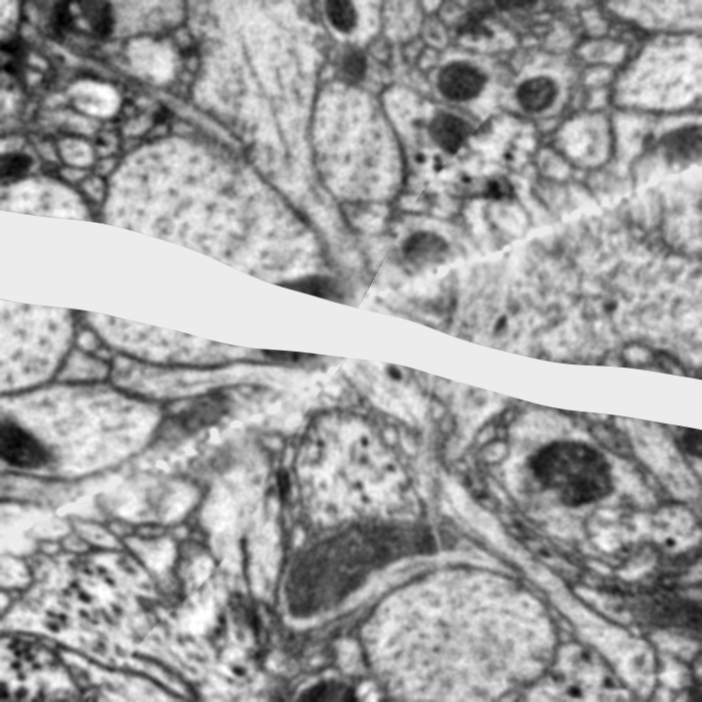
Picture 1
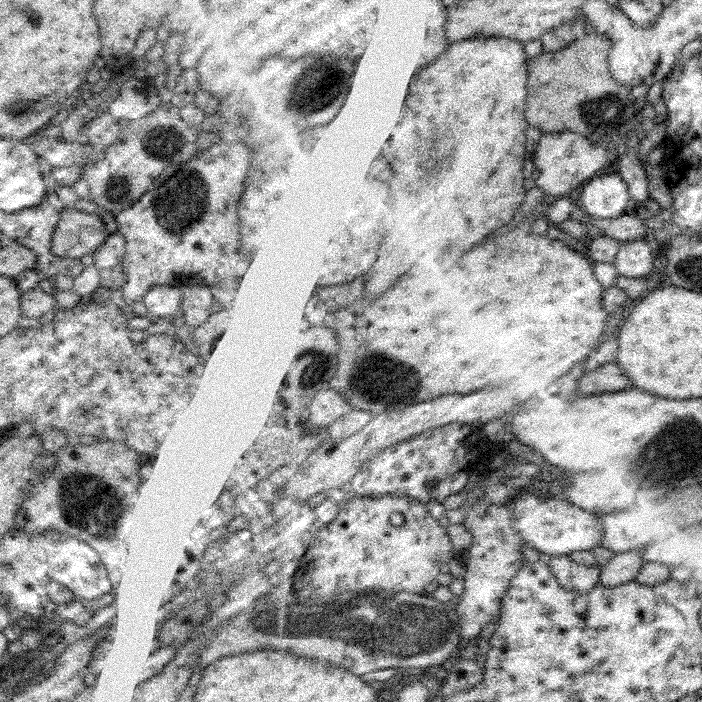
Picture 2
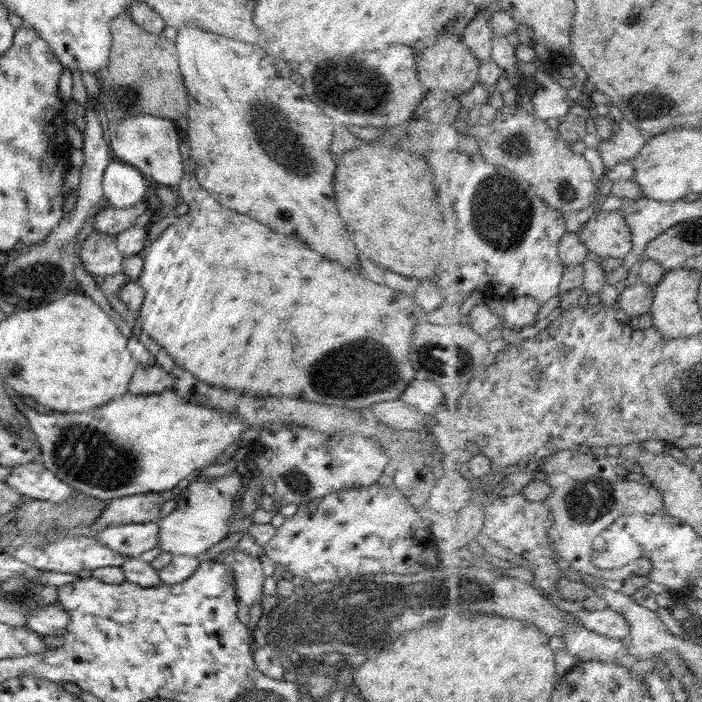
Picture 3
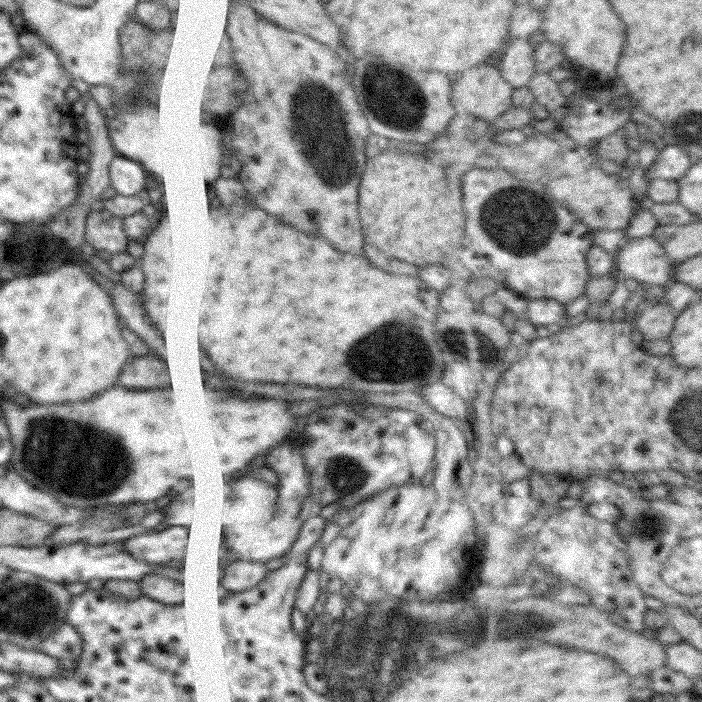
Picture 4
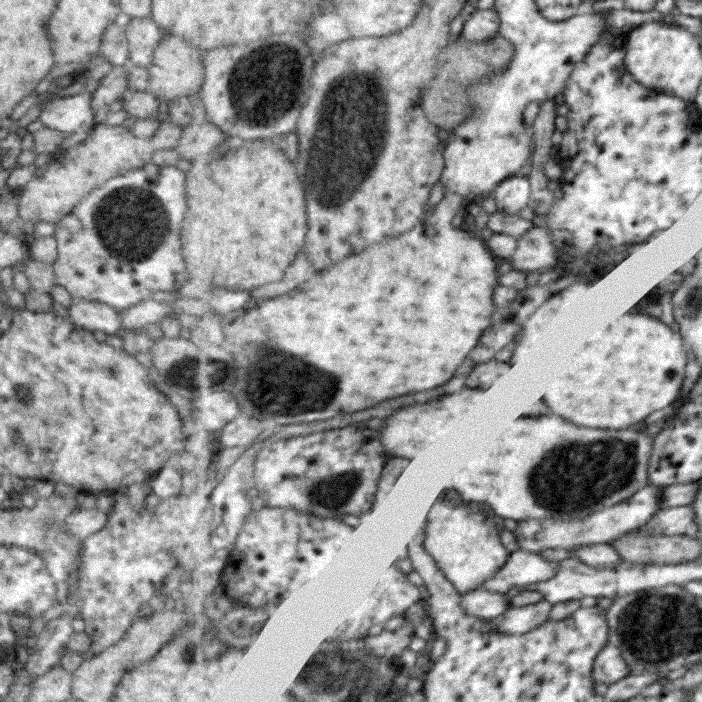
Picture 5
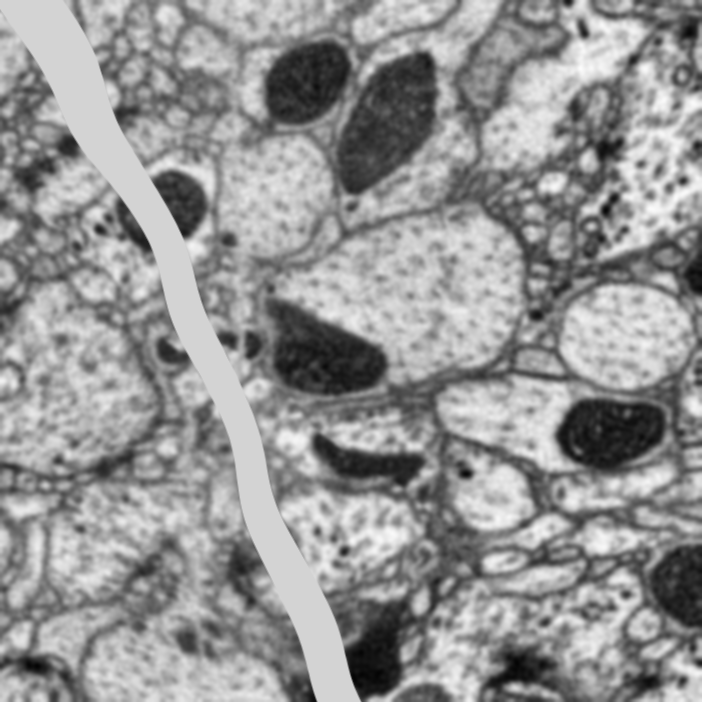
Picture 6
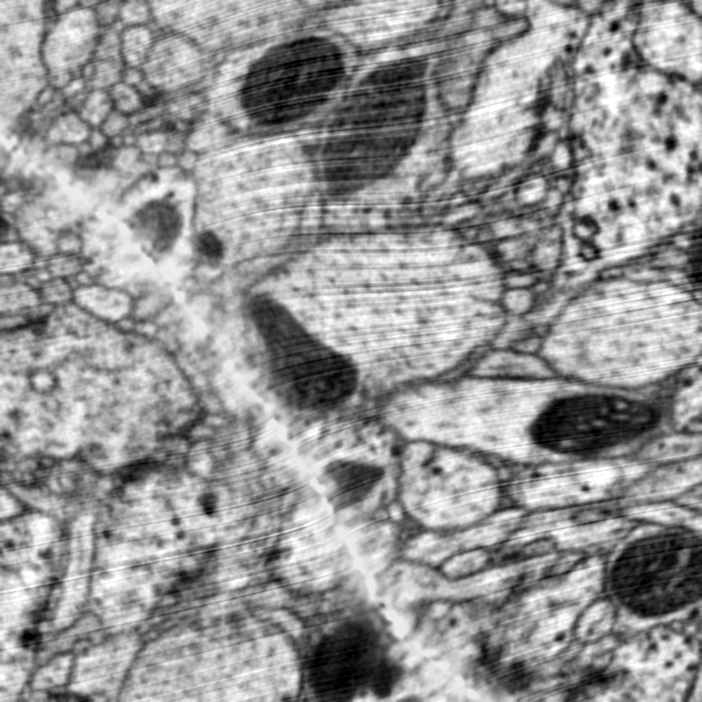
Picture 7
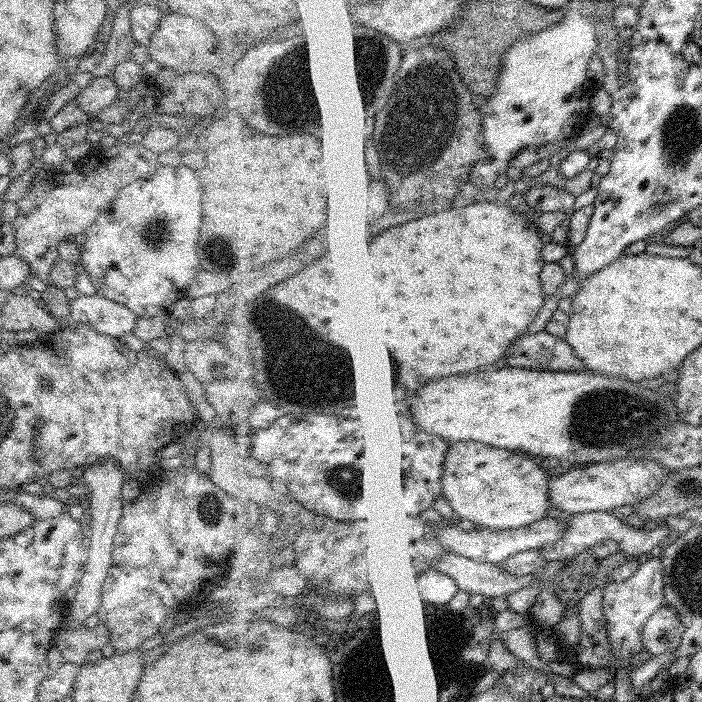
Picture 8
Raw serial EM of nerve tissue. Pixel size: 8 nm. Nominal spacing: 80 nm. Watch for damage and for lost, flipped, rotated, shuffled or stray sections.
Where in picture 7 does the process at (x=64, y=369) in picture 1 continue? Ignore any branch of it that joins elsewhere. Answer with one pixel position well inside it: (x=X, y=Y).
(x=505, y=364)

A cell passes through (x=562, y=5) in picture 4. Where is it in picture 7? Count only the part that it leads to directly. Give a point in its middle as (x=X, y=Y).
(x=68, y=46)

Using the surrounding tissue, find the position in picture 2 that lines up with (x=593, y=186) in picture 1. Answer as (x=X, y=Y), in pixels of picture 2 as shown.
(x=80, y=271)

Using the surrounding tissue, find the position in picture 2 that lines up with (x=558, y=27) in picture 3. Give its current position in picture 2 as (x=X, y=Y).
(x=107, y=29)

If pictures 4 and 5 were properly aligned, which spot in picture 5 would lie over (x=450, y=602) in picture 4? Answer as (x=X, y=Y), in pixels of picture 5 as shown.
(x=232, y=606)

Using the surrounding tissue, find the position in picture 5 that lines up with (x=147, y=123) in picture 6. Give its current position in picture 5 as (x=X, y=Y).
(x=107, y=140)

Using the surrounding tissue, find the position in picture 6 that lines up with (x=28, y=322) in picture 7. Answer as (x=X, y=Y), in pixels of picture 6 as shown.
(x=4, y=303)

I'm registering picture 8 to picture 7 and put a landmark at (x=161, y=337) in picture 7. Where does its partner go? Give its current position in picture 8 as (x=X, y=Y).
(x=172, y=354)

